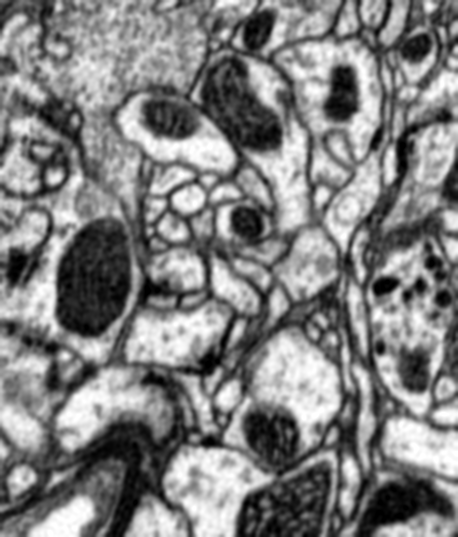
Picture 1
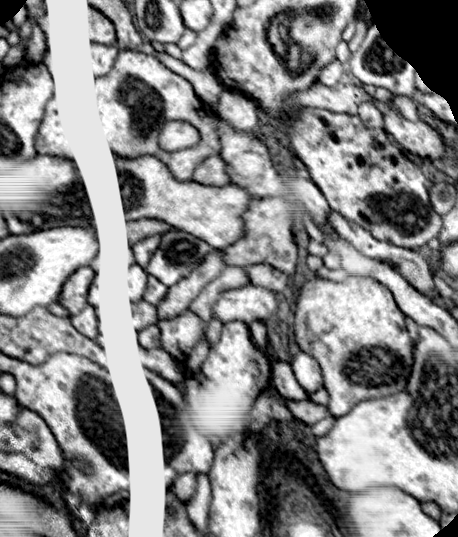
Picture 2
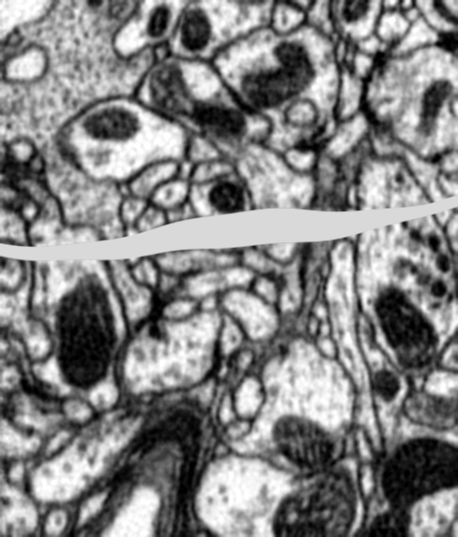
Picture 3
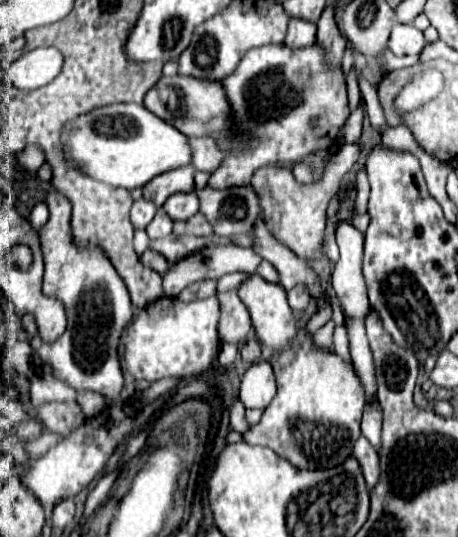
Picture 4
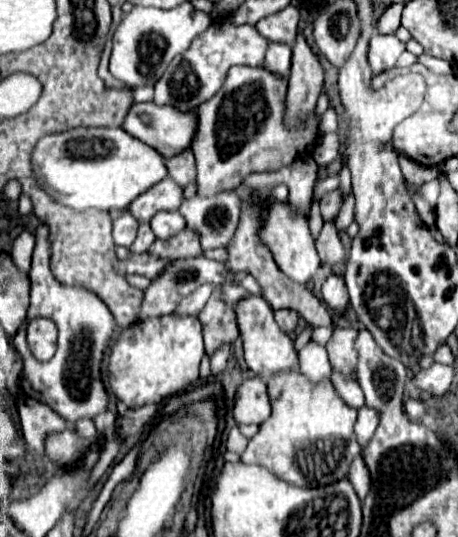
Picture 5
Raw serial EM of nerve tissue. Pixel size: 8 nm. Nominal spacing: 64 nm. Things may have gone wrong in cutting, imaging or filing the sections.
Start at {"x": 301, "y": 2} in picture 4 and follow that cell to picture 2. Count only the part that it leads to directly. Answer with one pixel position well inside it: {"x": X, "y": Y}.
{"x": 97, "y": 28}

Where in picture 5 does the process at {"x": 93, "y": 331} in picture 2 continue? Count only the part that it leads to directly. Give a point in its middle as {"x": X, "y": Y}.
{"x": 125, "y": 229}

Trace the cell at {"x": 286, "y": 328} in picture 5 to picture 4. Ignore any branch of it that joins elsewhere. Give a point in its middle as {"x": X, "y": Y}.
{"x": 298, "y": 299}

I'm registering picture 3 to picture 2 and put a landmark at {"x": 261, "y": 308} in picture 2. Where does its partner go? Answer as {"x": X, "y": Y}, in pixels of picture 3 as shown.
{"x": 249, "y": 320}

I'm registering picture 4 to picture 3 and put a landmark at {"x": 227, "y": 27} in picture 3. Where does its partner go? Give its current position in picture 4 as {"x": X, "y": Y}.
{"x": 239, "y": 37}

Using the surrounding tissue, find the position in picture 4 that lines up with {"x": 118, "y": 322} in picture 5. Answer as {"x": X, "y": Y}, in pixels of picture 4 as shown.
{"x": 130, "y": 300}

